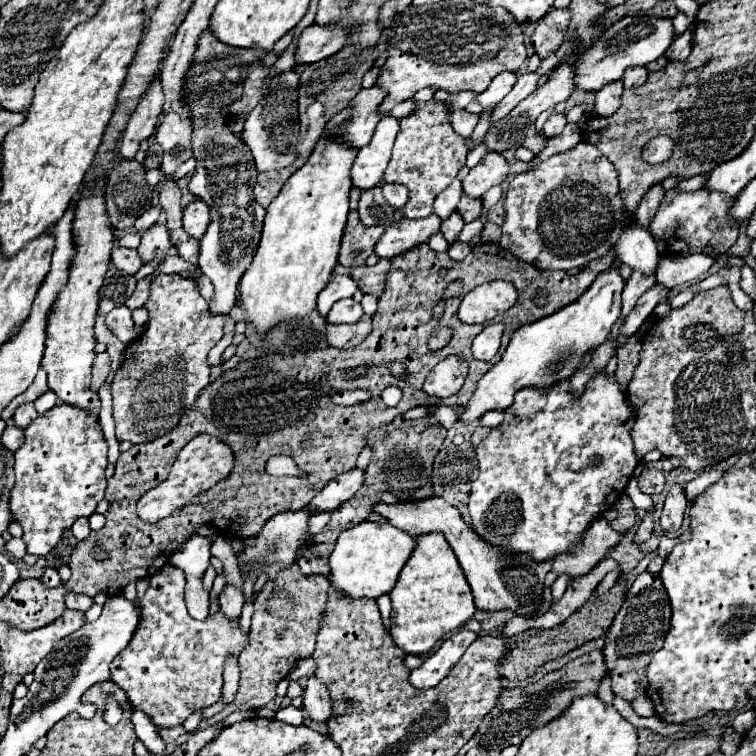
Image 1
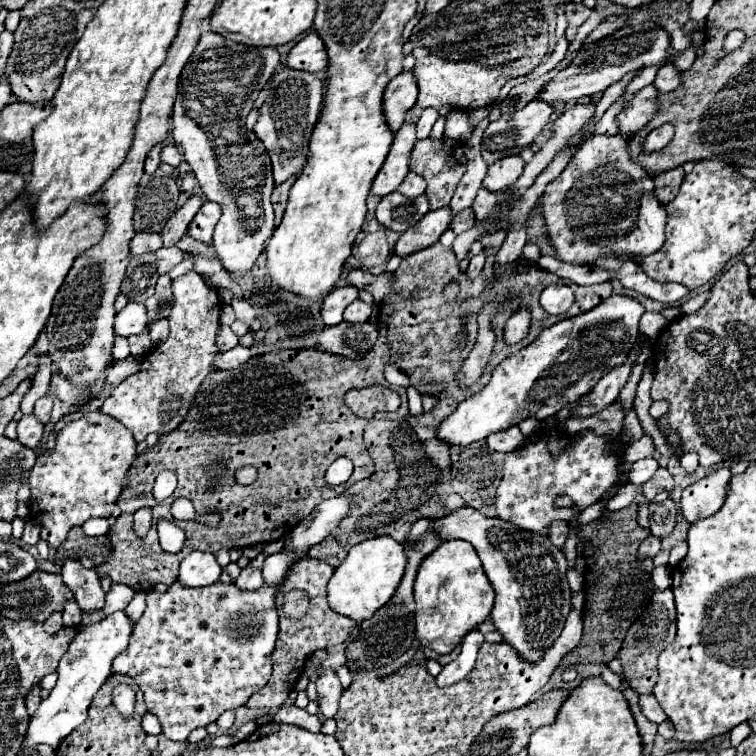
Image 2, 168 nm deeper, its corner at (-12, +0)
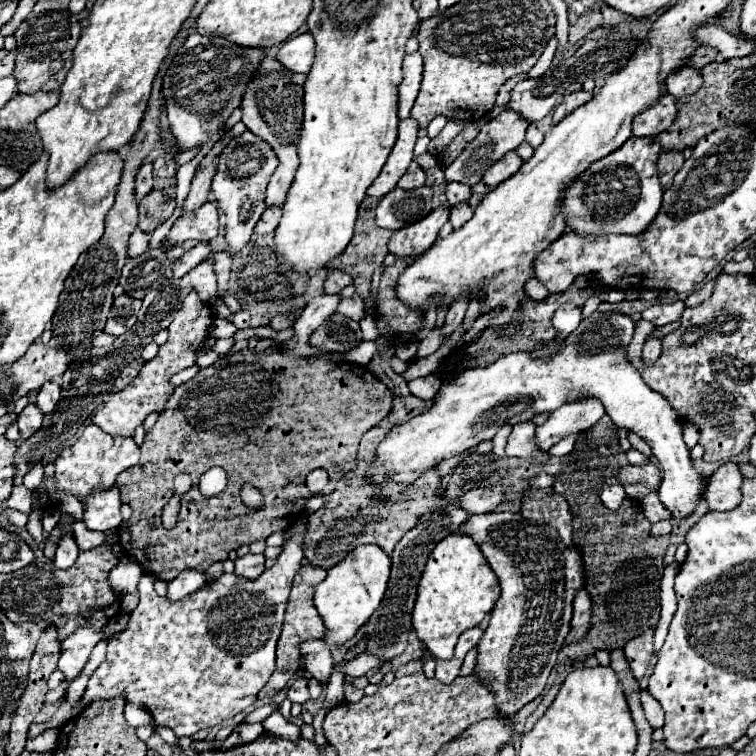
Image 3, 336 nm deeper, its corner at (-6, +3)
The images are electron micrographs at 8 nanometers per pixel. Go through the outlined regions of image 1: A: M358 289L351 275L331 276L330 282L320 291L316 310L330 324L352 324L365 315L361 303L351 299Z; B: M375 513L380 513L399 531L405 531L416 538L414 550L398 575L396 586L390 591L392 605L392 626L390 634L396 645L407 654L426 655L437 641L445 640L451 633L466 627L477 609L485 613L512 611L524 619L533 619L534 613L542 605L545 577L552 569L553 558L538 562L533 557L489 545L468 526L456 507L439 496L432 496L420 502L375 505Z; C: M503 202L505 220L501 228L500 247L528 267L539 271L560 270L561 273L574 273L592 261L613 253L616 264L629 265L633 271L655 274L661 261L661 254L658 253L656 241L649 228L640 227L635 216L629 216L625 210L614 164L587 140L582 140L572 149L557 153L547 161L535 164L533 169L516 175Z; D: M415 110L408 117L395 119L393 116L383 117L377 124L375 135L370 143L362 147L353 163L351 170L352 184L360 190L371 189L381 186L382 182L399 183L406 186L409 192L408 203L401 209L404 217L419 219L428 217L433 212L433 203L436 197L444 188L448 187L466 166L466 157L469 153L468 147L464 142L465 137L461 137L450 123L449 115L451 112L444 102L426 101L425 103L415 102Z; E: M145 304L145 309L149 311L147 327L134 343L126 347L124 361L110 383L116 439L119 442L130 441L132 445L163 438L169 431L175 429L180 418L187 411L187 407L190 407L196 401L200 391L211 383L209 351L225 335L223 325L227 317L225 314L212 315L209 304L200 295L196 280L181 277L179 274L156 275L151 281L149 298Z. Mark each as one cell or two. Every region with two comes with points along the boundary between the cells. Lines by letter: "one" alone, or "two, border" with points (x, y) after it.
A: two, border (350, 299), (344, 297), (337, 301), (331, 307), (326, 317)
B: two, border (416, 538), (420, 534), (434, 531), (443, 535), (467, 580), (476, 607)
C: one
D: two, border (399, 120), (398, 132), (382, 177), (383, 181)
E: one

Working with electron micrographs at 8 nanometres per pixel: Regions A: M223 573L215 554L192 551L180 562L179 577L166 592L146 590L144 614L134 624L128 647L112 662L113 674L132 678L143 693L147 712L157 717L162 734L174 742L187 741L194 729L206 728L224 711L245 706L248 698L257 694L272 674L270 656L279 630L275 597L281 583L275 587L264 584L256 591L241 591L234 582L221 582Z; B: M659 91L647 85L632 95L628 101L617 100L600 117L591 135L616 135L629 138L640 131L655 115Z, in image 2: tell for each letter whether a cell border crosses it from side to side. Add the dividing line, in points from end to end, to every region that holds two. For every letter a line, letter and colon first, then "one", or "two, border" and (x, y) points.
A: two, border (177, 579), (180, 583), (191, 587), (206, 586), (219, 580)
B: two, border (623, 101), (622, 108), (615, 116), (619, 133)

